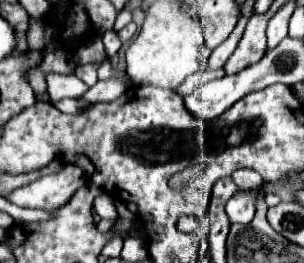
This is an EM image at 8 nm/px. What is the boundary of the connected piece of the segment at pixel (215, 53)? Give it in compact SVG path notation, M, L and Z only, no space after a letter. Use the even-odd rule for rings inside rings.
M240 16L236 28L232 30L232 34L218 46L212 50L212 56L210 56L210 62L208 62L208 68L216 70L216 68L222 68L226 64L226 60L232 56L232 52L236 50L240 38L242 38L242 32L244 32L244 26L246 26L248 18L246 16Z

